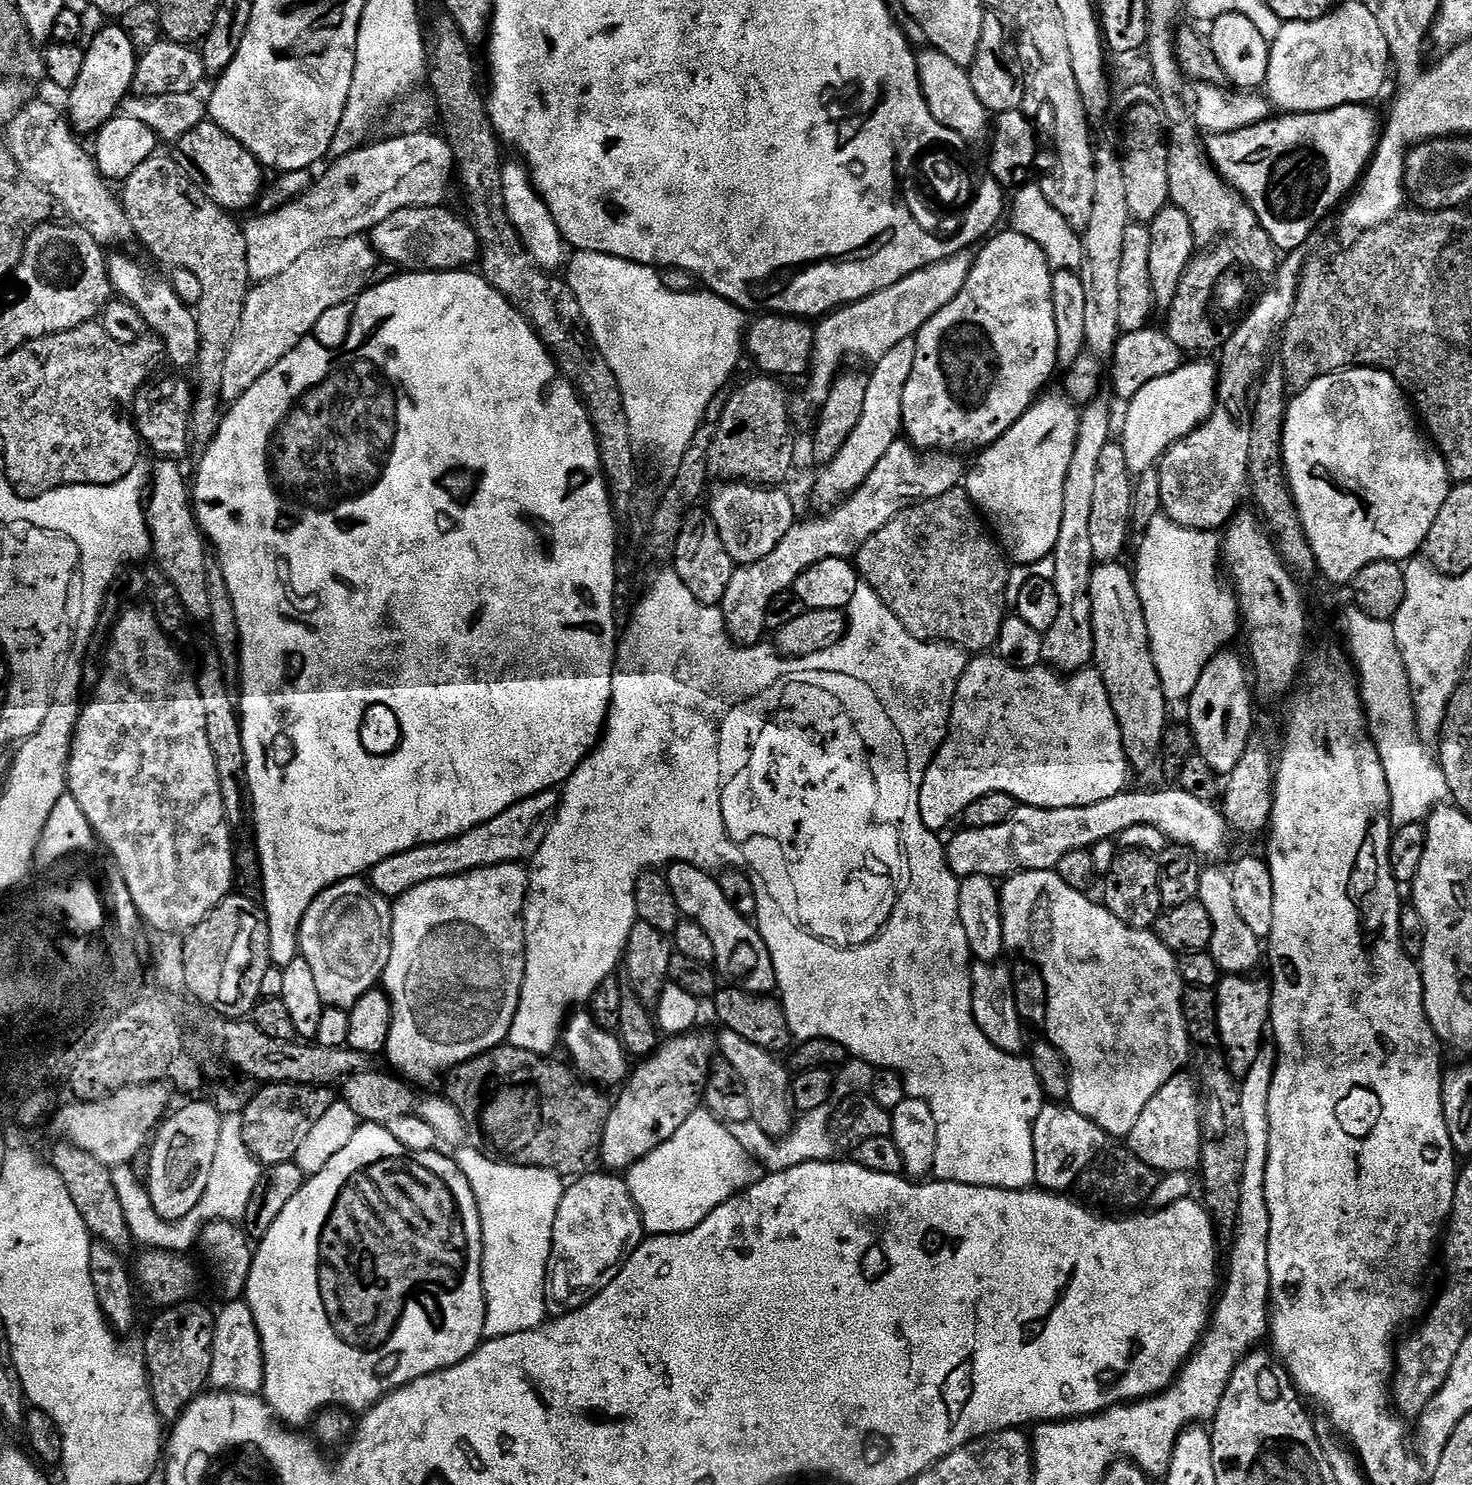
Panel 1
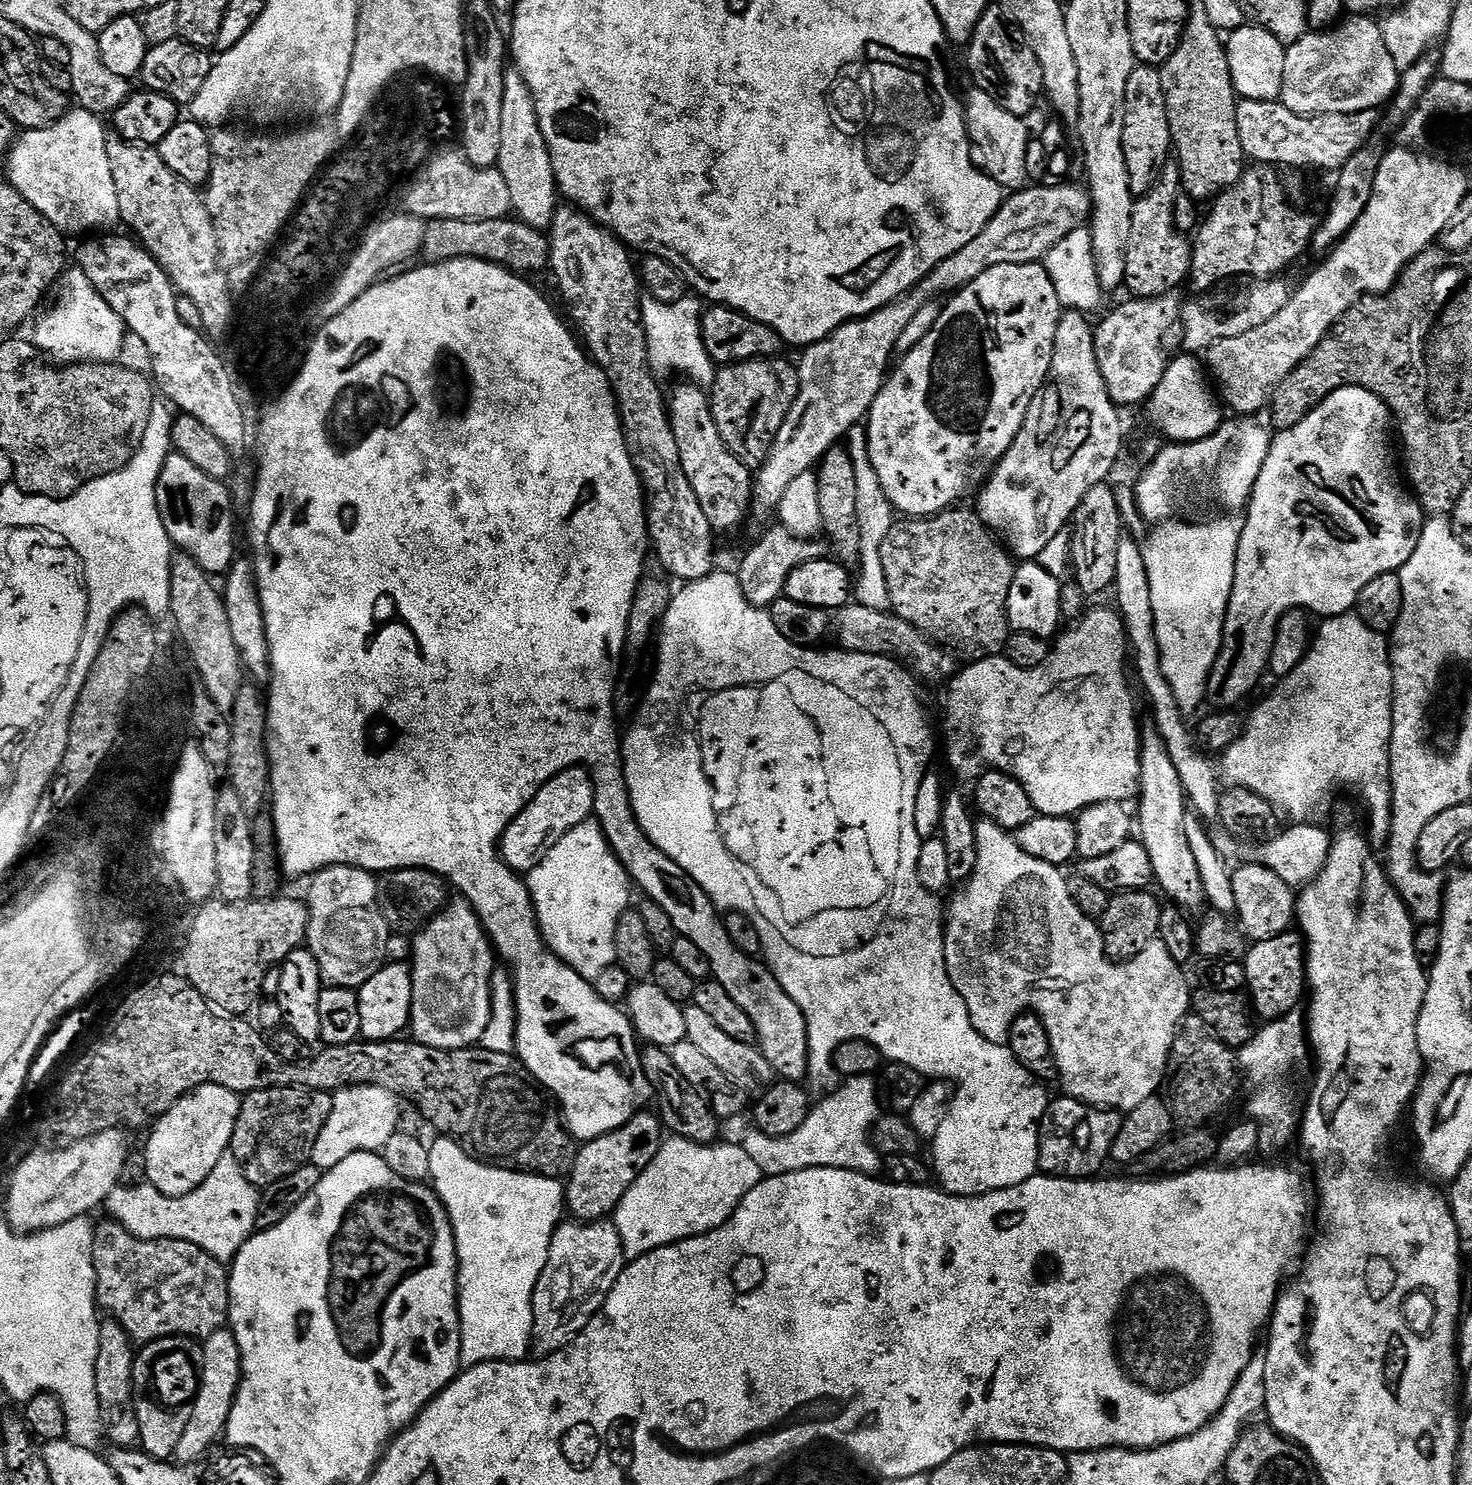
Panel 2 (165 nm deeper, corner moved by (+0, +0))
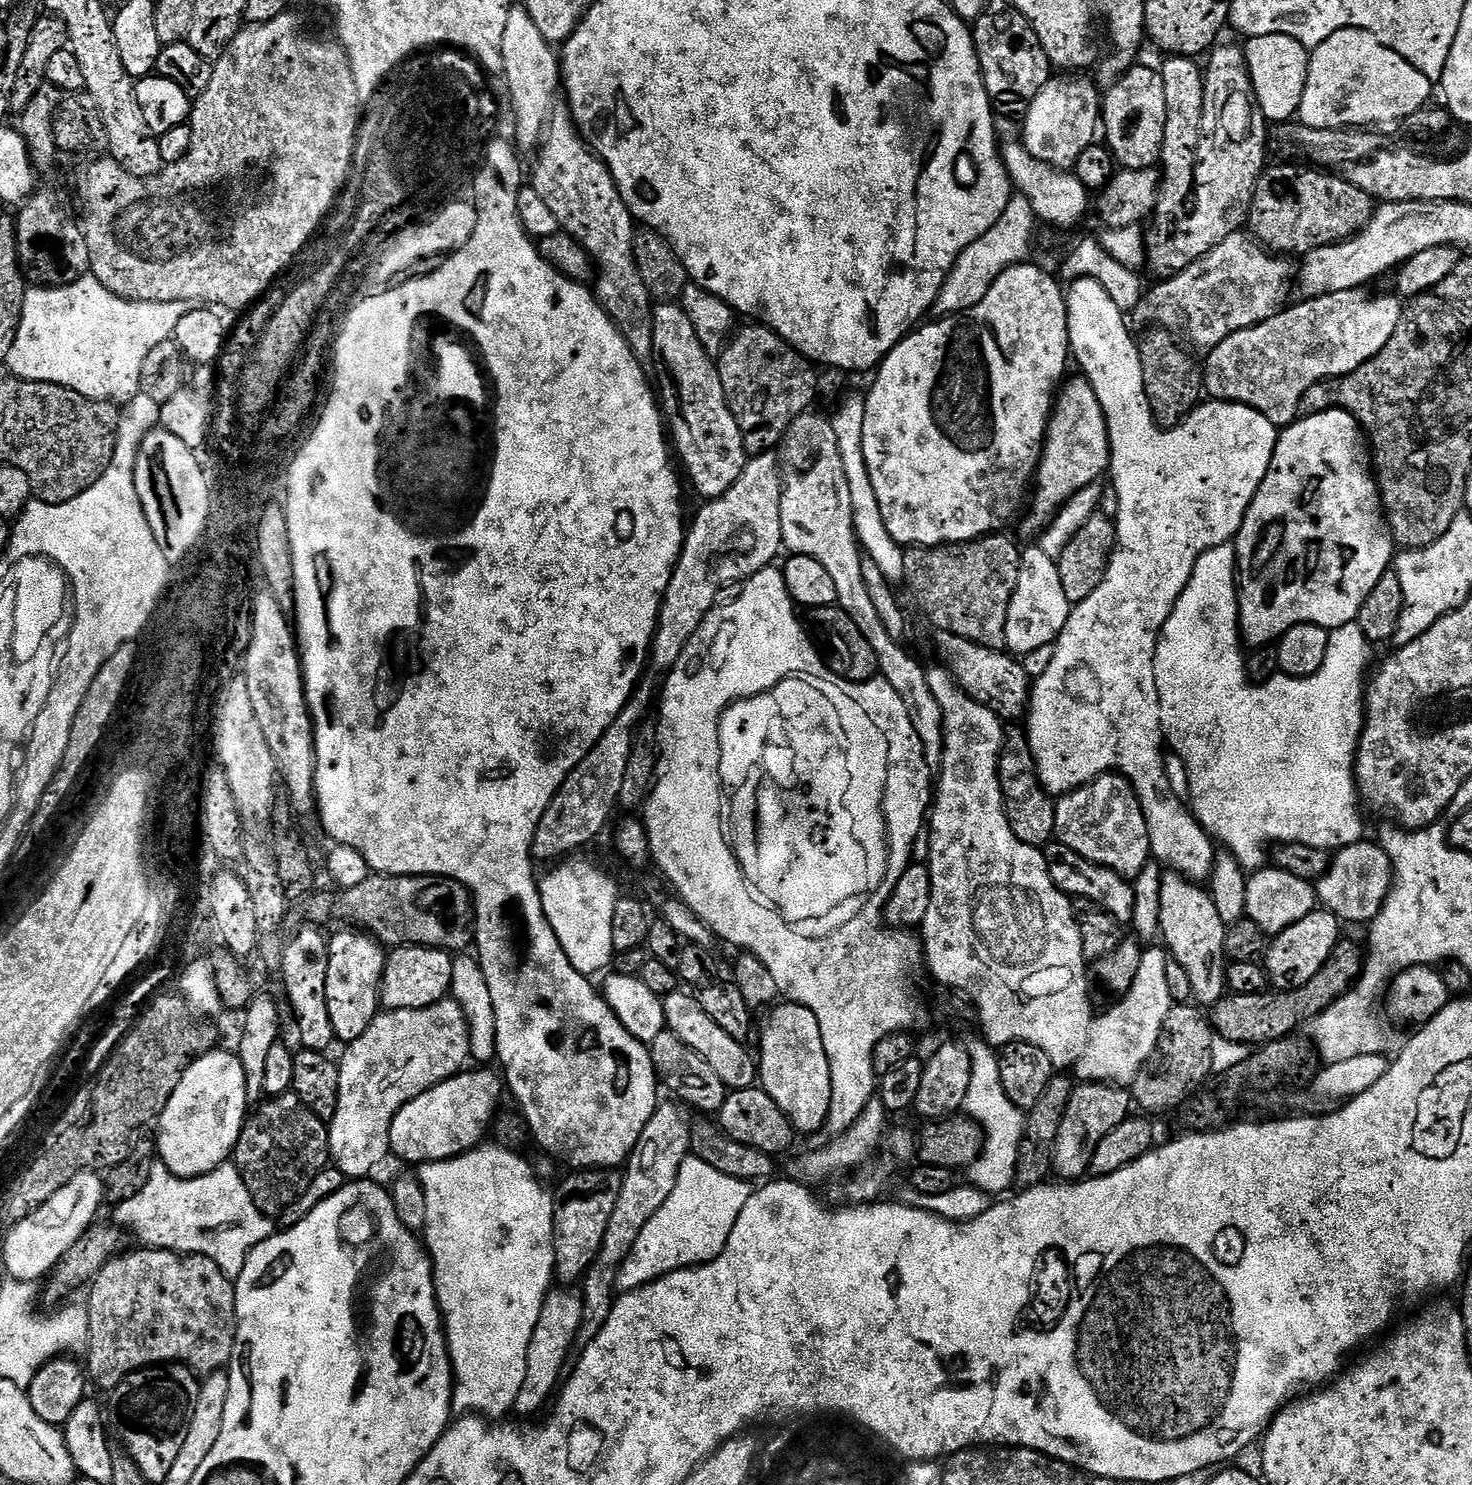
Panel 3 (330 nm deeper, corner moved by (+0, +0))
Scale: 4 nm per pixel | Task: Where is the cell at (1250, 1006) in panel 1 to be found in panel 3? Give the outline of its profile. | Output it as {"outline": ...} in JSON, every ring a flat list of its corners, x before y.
{"outline":[[1317,910,1306,914,1302,922,1294,922,1294,926,1279,932,1269,943,1266,957,1266,971,1271,987,1278,992,1293,992,1306,986,1306,982,1310,982,1310,978,1314,978,1314,974,1326,966,1335,952,1336,945,1342,939,1340,928,1342,929,1342,922,1335,914]]}

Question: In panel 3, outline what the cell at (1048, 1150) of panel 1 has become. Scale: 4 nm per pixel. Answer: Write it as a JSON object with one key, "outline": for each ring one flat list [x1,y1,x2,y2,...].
{"outline":[[1081,1083,1073,1087,1069,1106,1066,1108,1057,1140,1053,1144,1052,1172,1064,1182,1076,1182,1089,1175,1094,1150,1102,1143,1102,1138,1114,1130,1133,1111,1134,1101,1127,1087,1115,1084]]}

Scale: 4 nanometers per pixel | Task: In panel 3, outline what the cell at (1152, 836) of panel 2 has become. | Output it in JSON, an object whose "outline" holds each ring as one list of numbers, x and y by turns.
{"outline":[[1165,871,1161,878,1159,935,1162,937,1163,947,1169,957,1190,978,1192,995,1197,1005,1211,1006,1224,999,1228,992,1228,966,1230,963,1224,950,1228,928,1224,926,1208,890,1176,872]]}

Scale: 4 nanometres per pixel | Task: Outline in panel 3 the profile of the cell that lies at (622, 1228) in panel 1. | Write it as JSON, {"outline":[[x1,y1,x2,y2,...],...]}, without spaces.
{"outline":[[560,1286,555,1290,549,1291,548,1297,544,1299,542,1314,538,1318,538,1326,534,1326,534,1338,530,1338,530,1350,526,1358,526,1378,522,1382,522,1390,518,1390,518,1398,516,1399,515,1411,517,1413,521,1412,524,1416,528,1416,524,1418,535,1417,532,1415,534,1415,548,1399,548,1403,553,1399,554,1393,557,1391,558,1385,562,1380,560,1371,563,1370,564,1363,568,1360,568,1355,574,1352,576,1336,579,1334,580,1327,582,1326,582,1306,584,1305,584,1297,579,1291,572,1291,576,1290,568,1286]]}

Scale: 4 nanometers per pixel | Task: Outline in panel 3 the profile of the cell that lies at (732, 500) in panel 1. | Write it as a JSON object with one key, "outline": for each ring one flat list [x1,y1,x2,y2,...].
{"outline":[[657,303,652,309,652,325,652,360,664,383,662,411,675,455,682,468,684,463,687,483,689,480,696,487,697,494,704,496,705,501,716,500,726,494,734,482,738,482,750,459,744,451,742,430,738,430,738,422,734,422,734,414,728,408,720,369,702,342,698,342,698,334,694,331,686,310,679,303]]}

